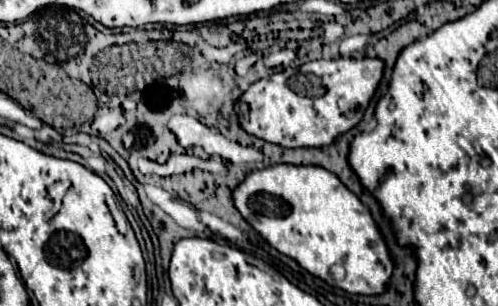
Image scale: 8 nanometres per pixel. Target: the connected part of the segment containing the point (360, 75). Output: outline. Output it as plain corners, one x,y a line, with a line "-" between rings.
380,58
316,60
254,82
240,96
236,112
242,128
256,138
284,148
322,148
358,126
382,76

